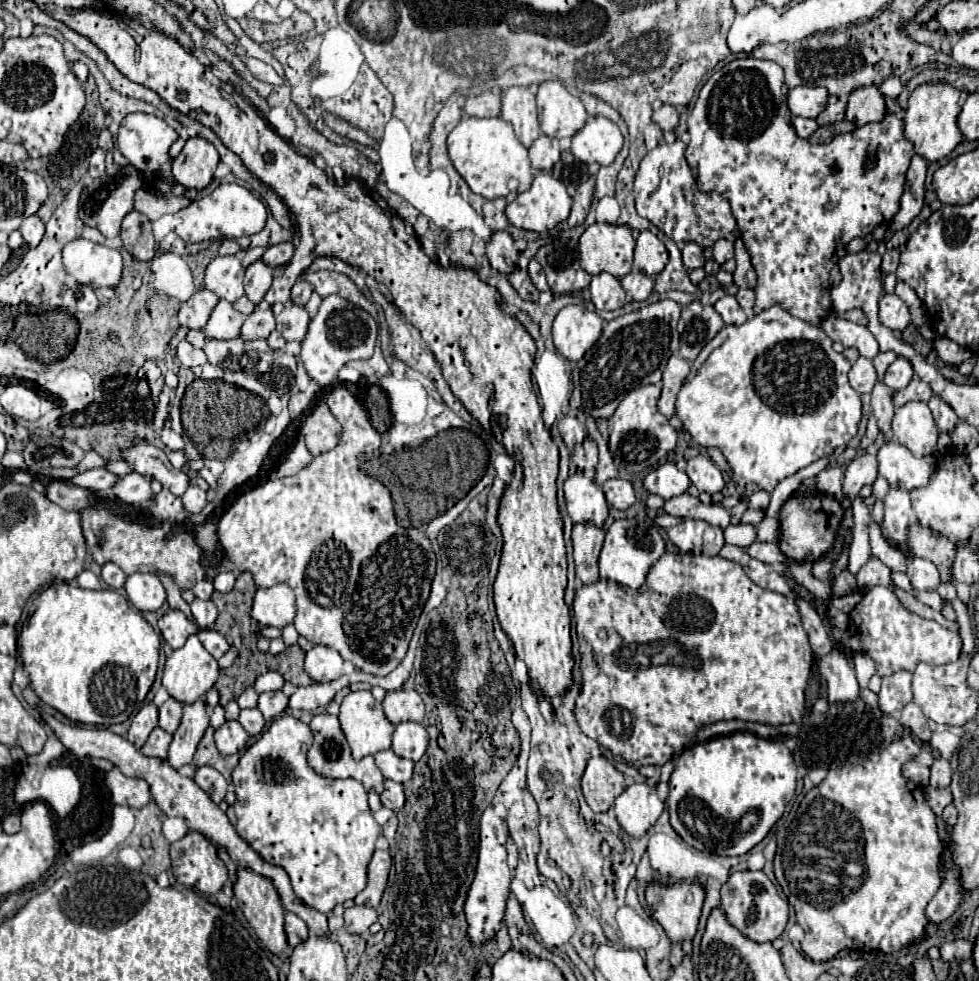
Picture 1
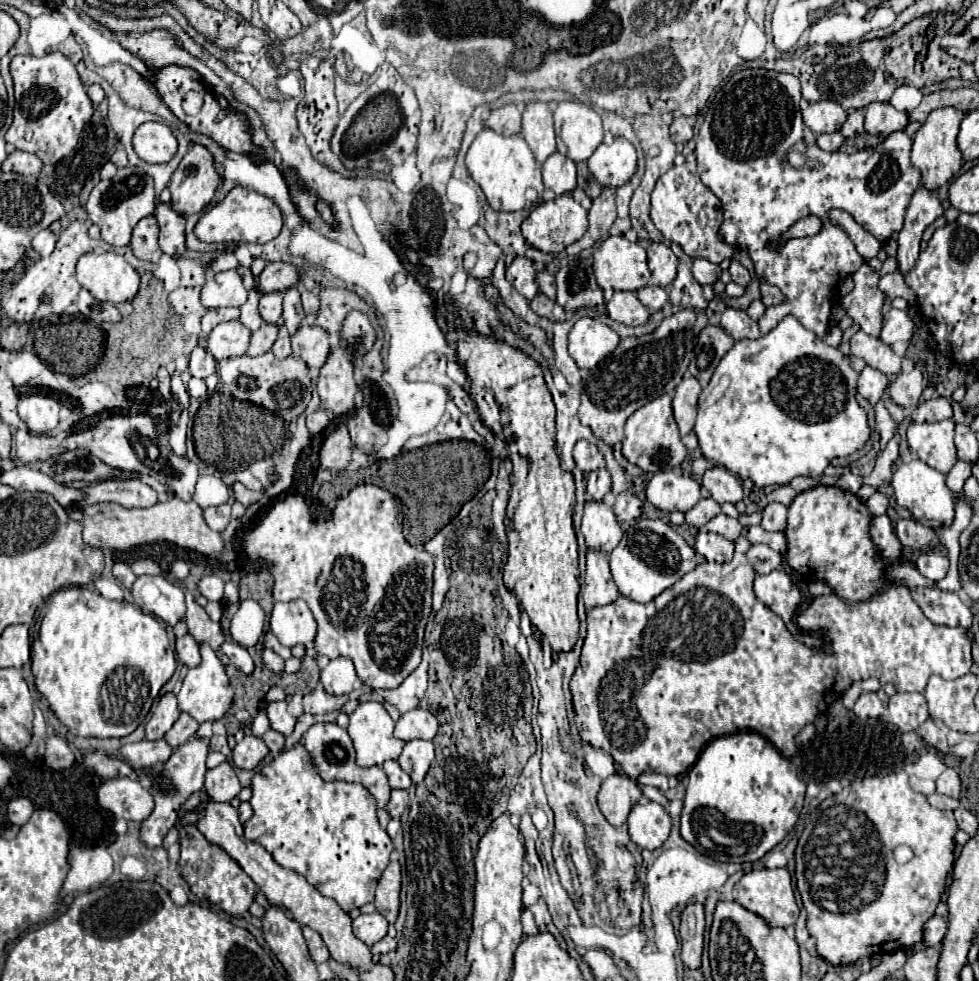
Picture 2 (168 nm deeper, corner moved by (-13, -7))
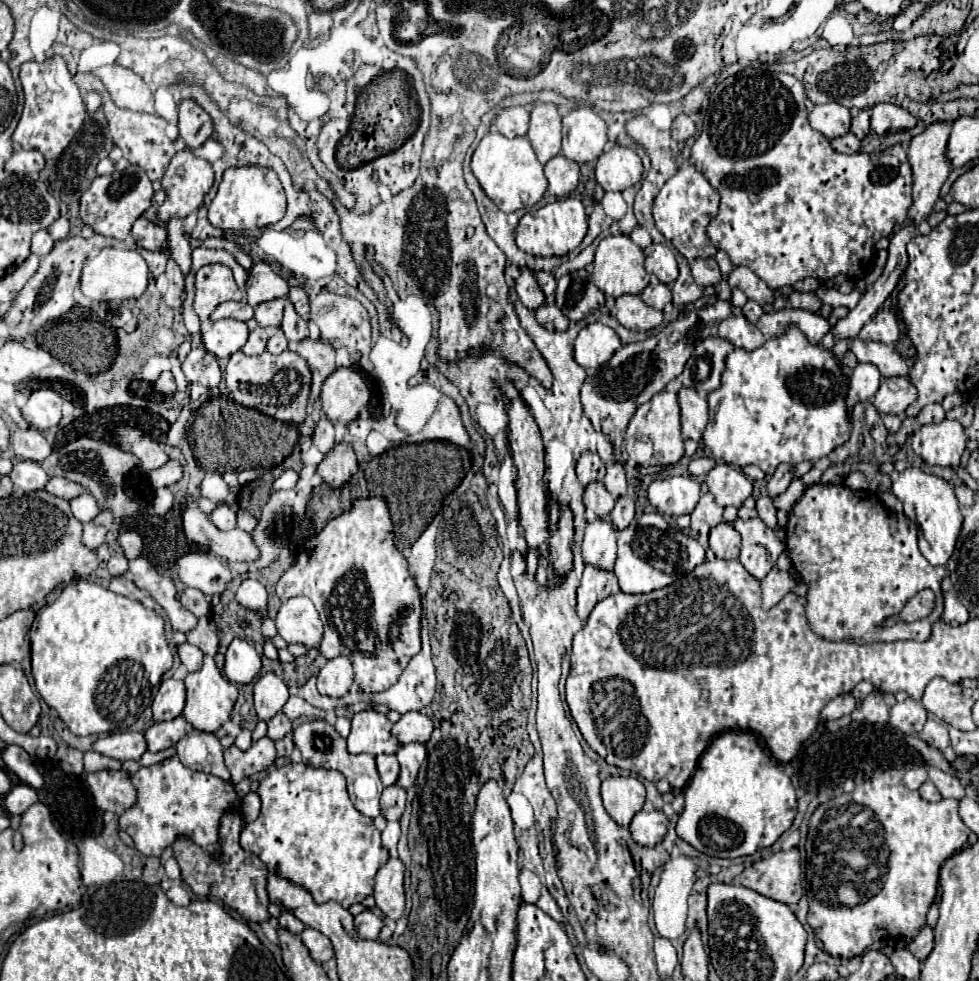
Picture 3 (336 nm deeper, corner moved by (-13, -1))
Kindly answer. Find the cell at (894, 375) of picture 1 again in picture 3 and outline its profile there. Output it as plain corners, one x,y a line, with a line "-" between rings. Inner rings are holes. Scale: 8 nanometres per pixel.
886,377
874,397
874,405
880,413
894,413
900,415
908,409
908,405
916,399
916,387
912,385
910,377

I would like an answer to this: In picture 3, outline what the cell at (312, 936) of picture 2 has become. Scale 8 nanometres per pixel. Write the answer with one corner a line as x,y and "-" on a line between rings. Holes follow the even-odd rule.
306,927
306,929
300,933
300,937
302,937
304,945
308,947
308,951
310,951
310,955
312,955
312,959
314,959
316,963
324,963
324,961
328,961
328,959
334,955
330,939
328,939
326,935
322,935
320,931
316,931
316,929
312,929
312,927

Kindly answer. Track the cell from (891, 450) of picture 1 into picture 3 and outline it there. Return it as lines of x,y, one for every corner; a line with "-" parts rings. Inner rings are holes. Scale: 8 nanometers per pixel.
908,467
894,481
892,493
902,501
906,517
918,525
918,529
920,529
918,546
922,555
928,559
928,563
946,565
950,555
954,553
956,537
958,537
960,525
962,525
962,517
960,517
960,509
958,509
958,501
956,501
952,485
946,483
938,475

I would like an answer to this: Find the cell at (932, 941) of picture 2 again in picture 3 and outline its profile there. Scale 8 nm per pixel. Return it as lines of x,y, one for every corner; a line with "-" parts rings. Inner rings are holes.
924,925
920,929
920,933
910,941
908,949
920,959
924,961
924,957
928,957
928,953
932,951
932,941
934,941
934,929
930,925

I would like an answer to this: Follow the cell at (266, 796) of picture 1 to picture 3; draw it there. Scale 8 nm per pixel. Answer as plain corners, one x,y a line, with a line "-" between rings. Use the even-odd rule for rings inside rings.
288,763
284,767
270,769
270,773
260,781
258,795
262,799
262,811
256,821
244,825
240,845
246,851
256,853
268,871
302,885
312,893
316,903
334,899
348,909
372,895
374,875
388,861
388,851
382,847
380,831
374,827
372,819
362,815
350,801
342,773
312,769
304,763

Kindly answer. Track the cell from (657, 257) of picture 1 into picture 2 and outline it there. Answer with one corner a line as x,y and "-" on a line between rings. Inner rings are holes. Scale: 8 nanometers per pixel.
650,243
648,247
648,267
652,273
652,283
658,287
668,287
676,279
678,259
672,249
664,243

